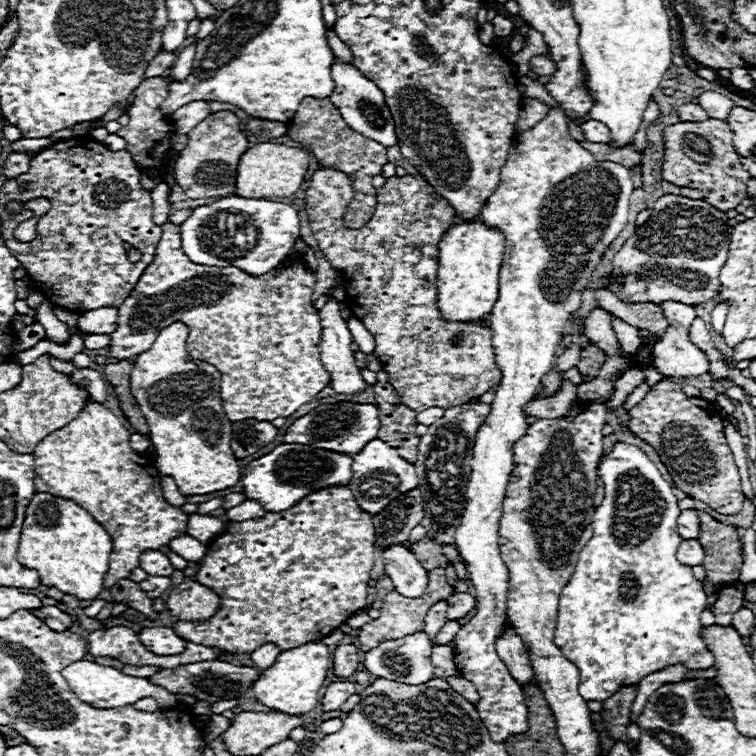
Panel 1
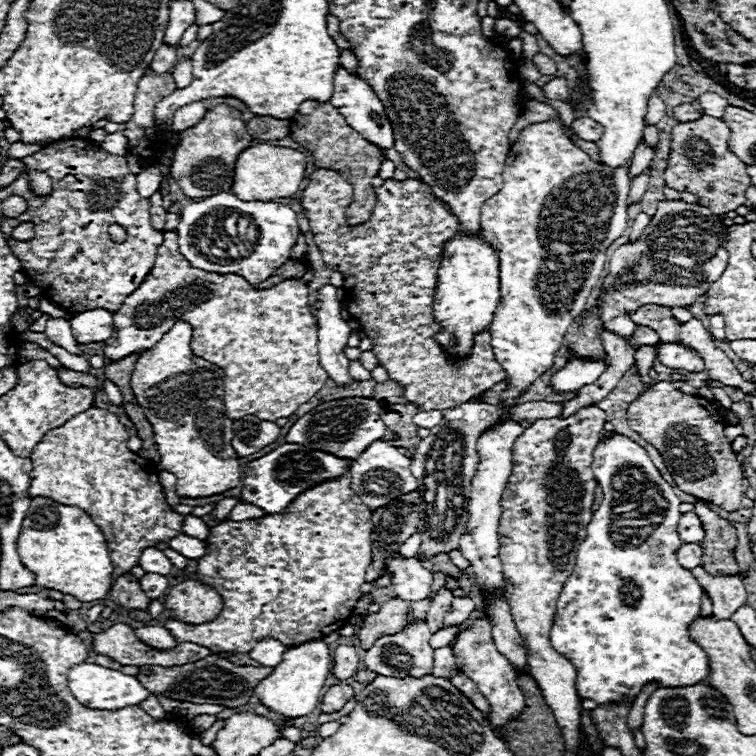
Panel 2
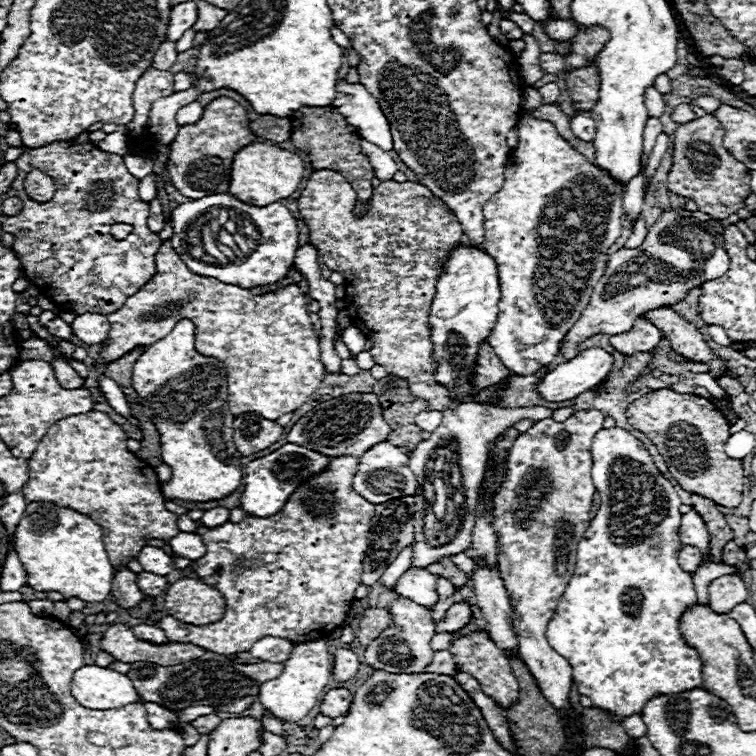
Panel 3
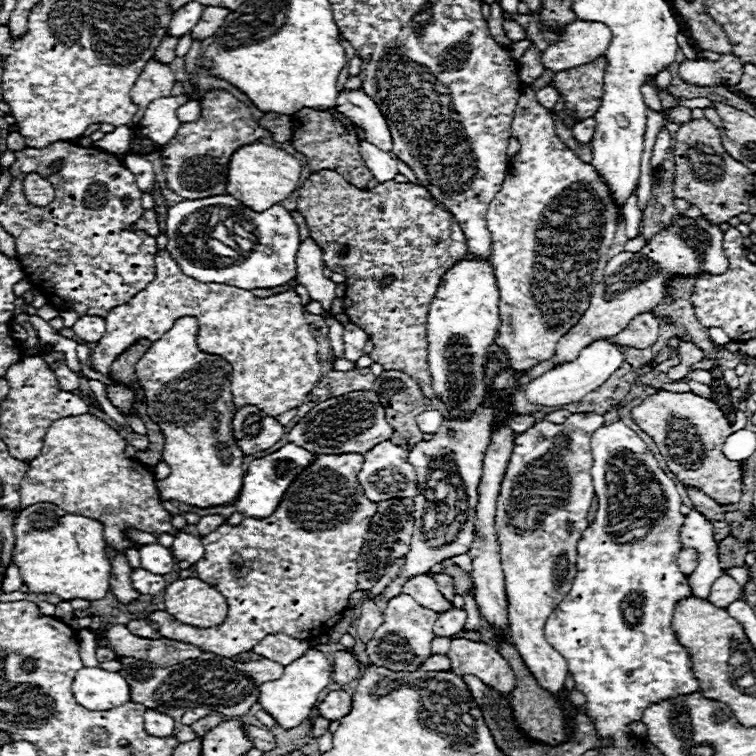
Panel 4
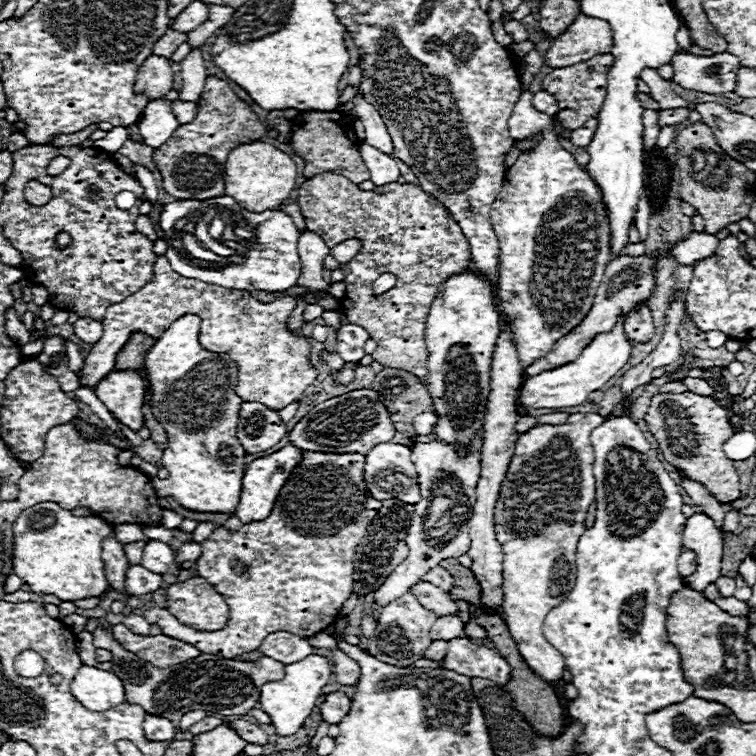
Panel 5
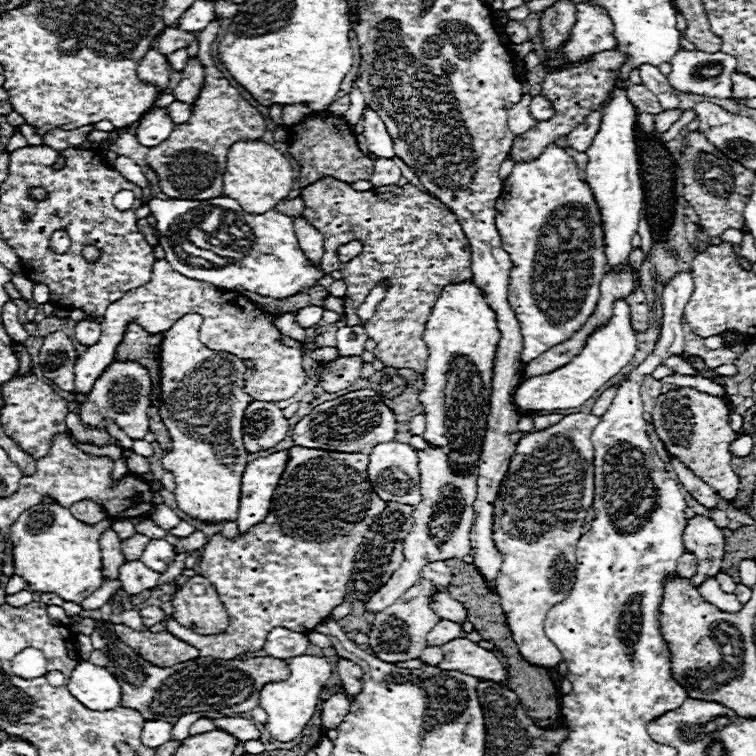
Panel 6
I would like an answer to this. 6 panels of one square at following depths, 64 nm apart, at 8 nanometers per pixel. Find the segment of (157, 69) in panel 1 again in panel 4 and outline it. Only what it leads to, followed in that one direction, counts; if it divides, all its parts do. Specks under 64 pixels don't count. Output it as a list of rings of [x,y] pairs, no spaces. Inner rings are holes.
[[[164,36],[164,40],[156,46],[156,52],[154,52],[154,58],[156,60],[160,60],[162,64],[170,64],[174,58],[176,58],[176,52],[174,52],[174,48],[176,48],[176,44],[178,44],[178,36]]]

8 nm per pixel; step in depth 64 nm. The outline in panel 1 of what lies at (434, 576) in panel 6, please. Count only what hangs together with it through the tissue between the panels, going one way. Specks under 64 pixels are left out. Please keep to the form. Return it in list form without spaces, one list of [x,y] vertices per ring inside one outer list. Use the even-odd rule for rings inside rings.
[[[438,600],[426,616],[426,626],[424,630],[428,632],[428,636],[436,636],[436,632],[440,632],[440,628],[446,624],[446,610],[448,610],[448,602],[446,600]]]

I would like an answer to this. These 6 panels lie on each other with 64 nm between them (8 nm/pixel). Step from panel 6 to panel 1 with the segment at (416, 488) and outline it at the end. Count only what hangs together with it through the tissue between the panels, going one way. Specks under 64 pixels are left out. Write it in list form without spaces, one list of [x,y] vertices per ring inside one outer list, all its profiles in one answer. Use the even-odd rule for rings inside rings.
[[[370,440],[362,452],[358,452],[354,456],[354,464],[352,464],[352,480],[348,484],[348,488],[352,488],[360,508],[364,508],[366,512],[370,512],[372,516],[376,512],[380,512],[384,506],[388,506],[396,496],[408,492],[408,490],[414,490],[418,488],[420,480],[416,476],[416,470],[414,470],[414,464],[410,464],[408,460],[404,460],[402,456],[398,456],[396,448],[388,446],[386,442],[382,440]]]

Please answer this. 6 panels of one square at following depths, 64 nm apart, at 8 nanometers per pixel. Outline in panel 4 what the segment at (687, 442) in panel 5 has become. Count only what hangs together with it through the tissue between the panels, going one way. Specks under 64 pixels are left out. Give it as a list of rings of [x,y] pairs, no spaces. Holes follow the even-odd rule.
[[[658,390],[644,404],[632,410],[632,418],[648,436],[652,436],[670,472],[674,472],[684,486],[692,484],[700,488],[718,504],[736,504],[740,500],[740,464],[728,460],[722,454],[722,444],[732,434],[732,428],[716,402],[712,402],[710,398],[696,396],[692,392],[674,394]]]

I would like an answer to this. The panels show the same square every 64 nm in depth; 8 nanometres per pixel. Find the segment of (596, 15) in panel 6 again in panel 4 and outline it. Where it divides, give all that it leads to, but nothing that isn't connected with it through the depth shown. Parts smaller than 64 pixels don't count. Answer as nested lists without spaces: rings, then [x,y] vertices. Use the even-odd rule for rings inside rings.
[[[574,20],[566,26],[560,40],[542,52],[542,66],[560,72],[580,64],[588,64],[602,56],[610,46],[610,28],[600,22]]]

